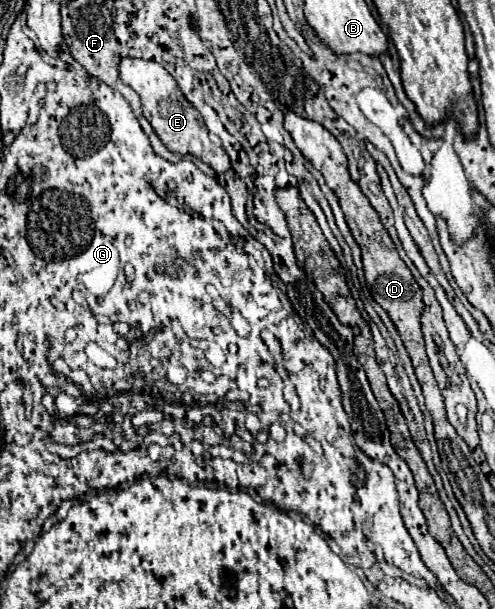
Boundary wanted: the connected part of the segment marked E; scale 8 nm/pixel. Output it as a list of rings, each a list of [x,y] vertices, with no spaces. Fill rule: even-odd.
[[[126,57],[120,63],[120,79],[140,95],[144,117],[154,127],[160,141],[172,153],[190,153],[190,155],[202,159],[204,163],[208,163],[216,173],[222,173],[222,171],[230,169],[228,153],[220,145],[210,141],[208,129],[204,125],[202,115],[194,109],[192,103],[186,101],[184,93],[178,87],[178,83],[174,81],[174,77],[162,65],[158,65],[154,61]]]

